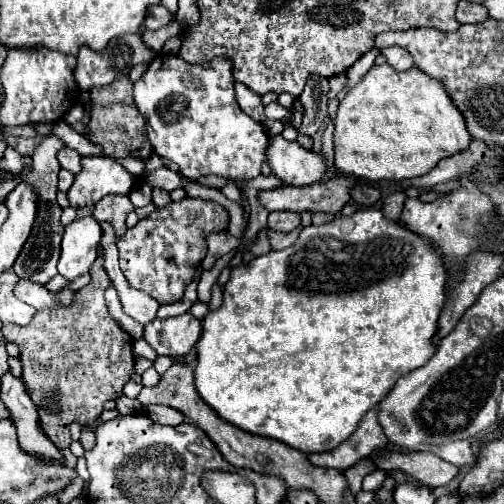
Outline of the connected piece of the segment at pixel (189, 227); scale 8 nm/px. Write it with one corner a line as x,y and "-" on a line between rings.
186,197
178,203
156,209
150,217
140,219
132,229
118,237
120,269
134,289
146,291
160,305
182,299
186,285
192,281
194,267
206,255
204,237
228,227
228,213
222,205
204,199

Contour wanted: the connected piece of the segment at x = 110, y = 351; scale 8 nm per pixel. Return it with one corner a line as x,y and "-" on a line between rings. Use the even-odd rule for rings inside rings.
100,253
90,269
90,283
74,293
72,305
56,305
52,309
40,309
32,323
26,327
18,327
14,323
6,323
2,333
6,341
14,341
20,349
26,349
26,393
34,401
40,413
40,427
46,437
62,451
70,447
70,423
80,421
82,425
94,425
100,413
104,411
104,403
108,399
118,399
122,395
124,385
130,381
134,373
134,353
132,353
132,337
114,321
110,315
104,291
112,285
106,269
104,269
104,253

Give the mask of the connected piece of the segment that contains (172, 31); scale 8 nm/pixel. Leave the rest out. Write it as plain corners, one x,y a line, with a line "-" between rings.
174,21
174,25
168,25
166,29
158,29
158,31
148,31
144,29
142,31
142,41
146,43
146,47
150,47
150,51
154,53
160,53
166,39
172,37
172,35
178,35
180,33
180,25

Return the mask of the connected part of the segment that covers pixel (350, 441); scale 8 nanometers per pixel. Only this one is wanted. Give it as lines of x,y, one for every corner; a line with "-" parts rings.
374,407
364,417
362,425
358,425
358,429
338,449
332,449
330,453
312,453
308,455
308,459
318,467
332,467
338,471
346,471
352,465
356,465
360,459
368,457
372,451
384,449
388,441
376,423
378,421
376,413
378,409

